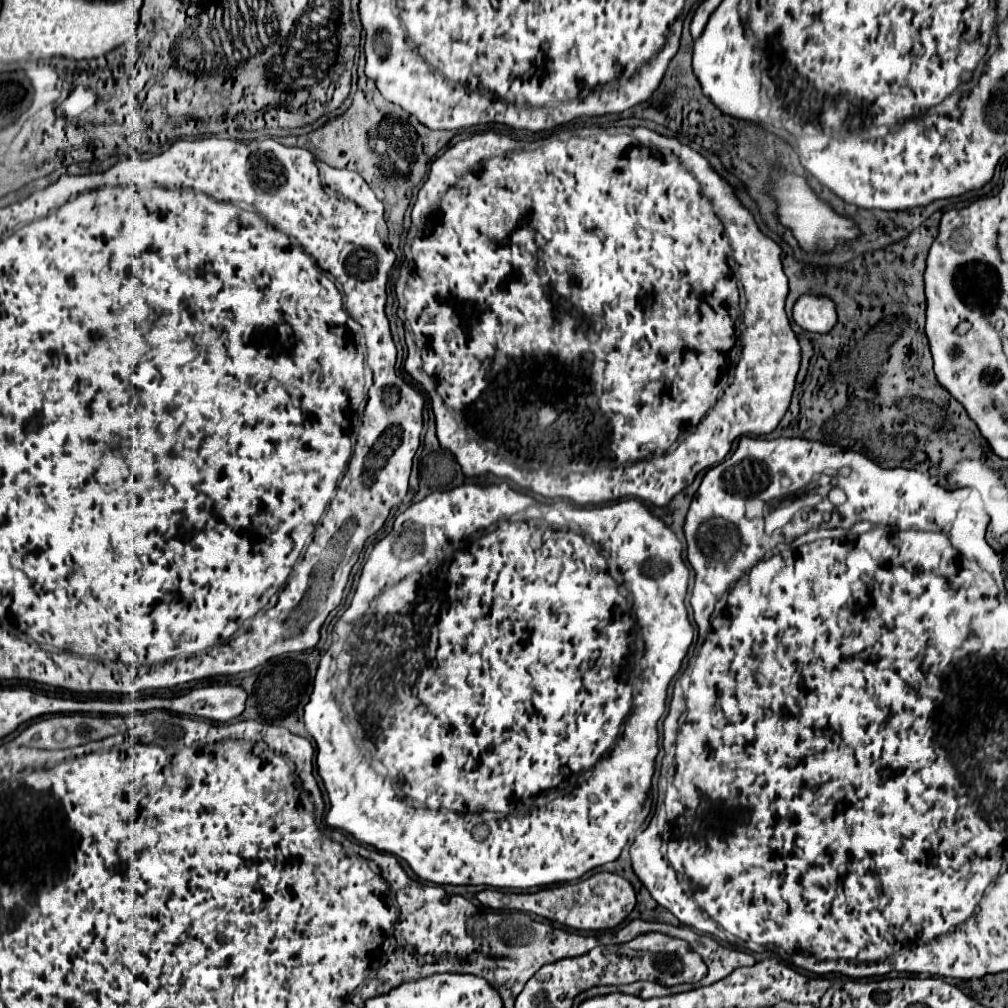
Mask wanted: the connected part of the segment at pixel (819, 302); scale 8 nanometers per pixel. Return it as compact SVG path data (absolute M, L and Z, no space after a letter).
M803 293L793 305L793 319L805 331L827 333L837 323L837 311L829 297Z

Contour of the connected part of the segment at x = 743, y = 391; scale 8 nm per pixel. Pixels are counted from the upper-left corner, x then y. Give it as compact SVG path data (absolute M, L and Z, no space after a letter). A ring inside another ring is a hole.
M575 125L572 129L559 130L534 141L517 140L508 134L495 133L495 131L477 133L477 135L471 135L463 139L463 141L455 143L441 157L437 157L431 163L427 181L423 183L423 187L417 193L417 201L413 205L413 211L411 211L411 229L409 229L406 243L402 247L404 256L402 266L410 271L415 269L413 275L409 277L405 293L403 293L405 301L407 301L407 305L405 305L405 323L411 327L411 329L407 327L405 330L408 355L404 361L404 369L421 385L428 395L431 407L433 407L433 413L435 413L439 445L443 449L449 449L455 455L455 459L461 465L461 471L463 471L465 477L495 475L495 477L509 479L509 481L517 483L521 489L543 495L547 499L567 499L567 501L573 501L577 505L605 503L605 501L615 501L615 499L621 499L621 497L639 497L641 501L647 501L651 505L665 507L679 491L683 491L695 479L695 475L699 471L709 469L715 463L721 463L725 459L725 455L731 451L731 445L733 445L733 441L737 437L773 433L775 427L779 425L779 421L783 419L783 415L789 409L793 387L795 387L795 377L797 377L799 365L801 365L801 347L799 347L797 335L793 333L791 323L789 323L787 313L785 313L785 297L787 297L789 289L787 289L787 277L785 277L783 265L781 265L781 247L773 239L769 239L767 235L761 233L761 229L757 227L757 223L755 223L753 215L749 213L749 209L741 205L741 201L739 201L739 197L735 193L735 187L727 185L727 181L709 165L709 161L703 155L699 155L697 151L693 151L691 147L679 143L673 137L665 137L665 135L649 131L645 127L635 127L631 131L626 129L627 127L612 125L584 125L582 127ZM739 277L741 277L741 283L743 283L743 289L745 289L745 299L747 299L747 307L745 307L743 315L741 315L741 307L739 307L739 287L737 287ZM545 415L549 417L549 425L539 425Z

